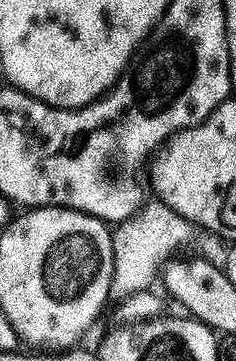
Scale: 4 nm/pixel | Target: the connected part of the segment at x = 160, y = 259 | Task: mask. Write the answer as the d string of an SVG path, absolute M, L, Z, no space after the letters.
M161 202L147 203L142 211L130 220L119 223L114 234L114 290L113 295L121 298L134 292L153 289L163 266L171 259L177 248L194 240L195 225L181 217L176 210Z

